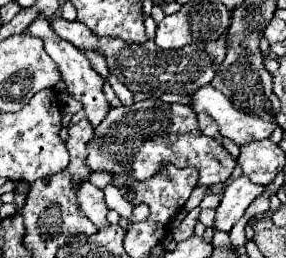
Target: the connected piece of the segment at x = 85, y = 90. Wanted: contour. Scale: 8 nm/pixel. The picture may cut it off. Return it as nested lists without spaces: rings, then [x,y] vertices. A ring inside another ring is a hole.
[[[34,20],[34,24],[30,24],[30,28],[26,28],[26,34],[30,36],[38,36],[42,38],[44,42],[44,50],[48,52],[48,56],[58,64],[60,72],[62,72],[62,78],[66,82],[66,90],[84,104],[84,112],[86,112],[86,118],[90,120],[92,126],[98,126],[102,122],[102,118],[106,116],[106,112],[110,110],[110,104],[104,96],[104,90],[102,90],[102,78],[98,72],[92,70],[90,62],[86,60],[86,56],[74,48],[74,44],[70,44],[68,40],[62,40],[60,36],[56,36],[50,28],[50,22],[48,20]]]

